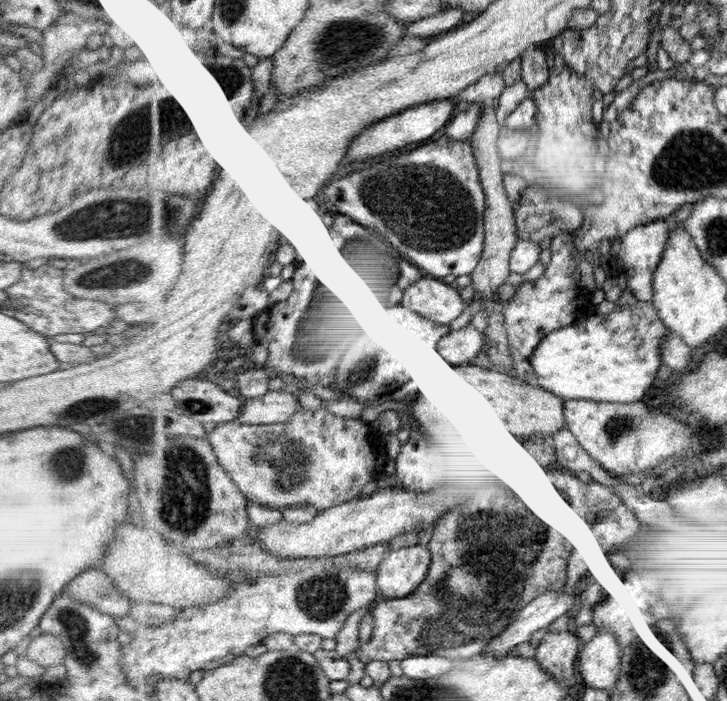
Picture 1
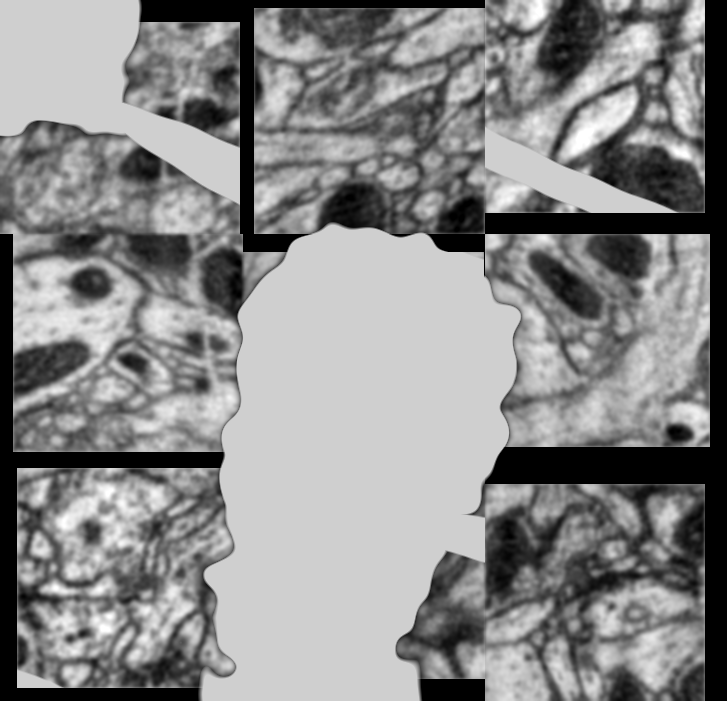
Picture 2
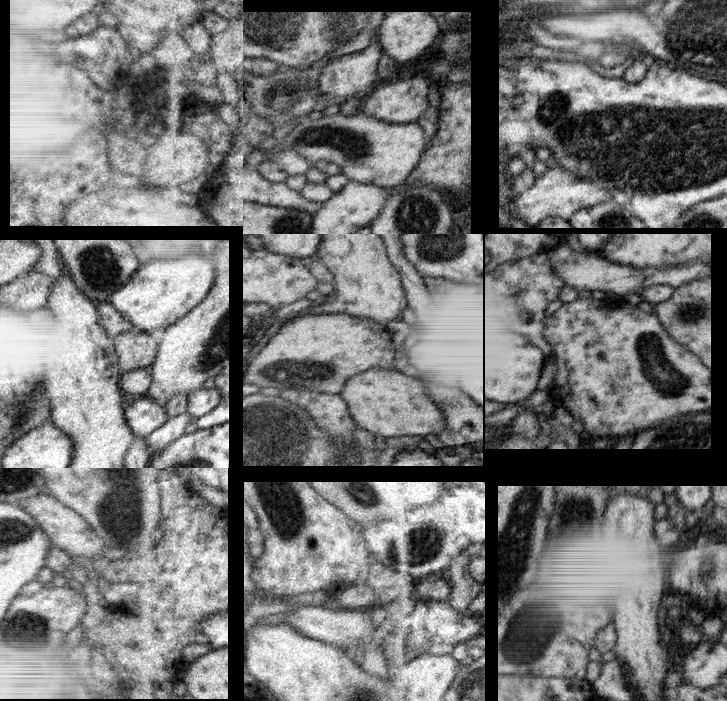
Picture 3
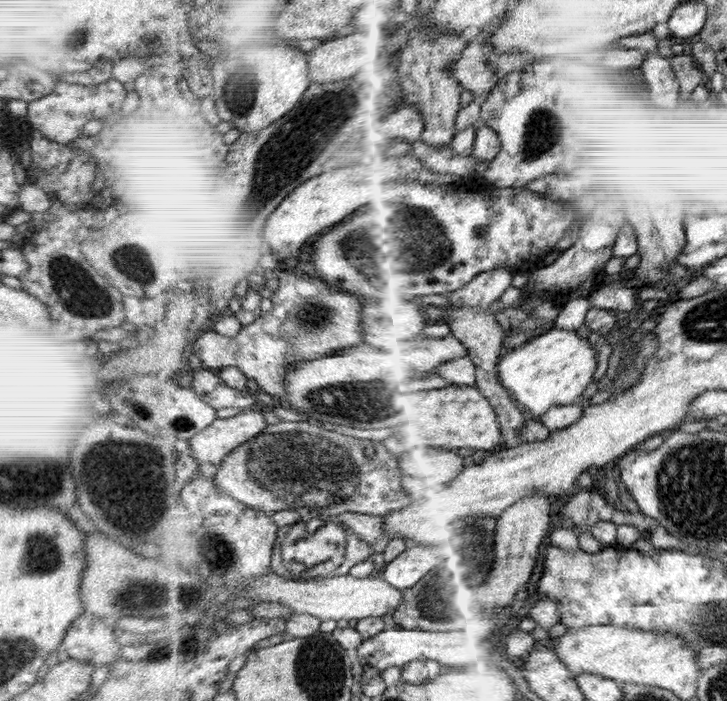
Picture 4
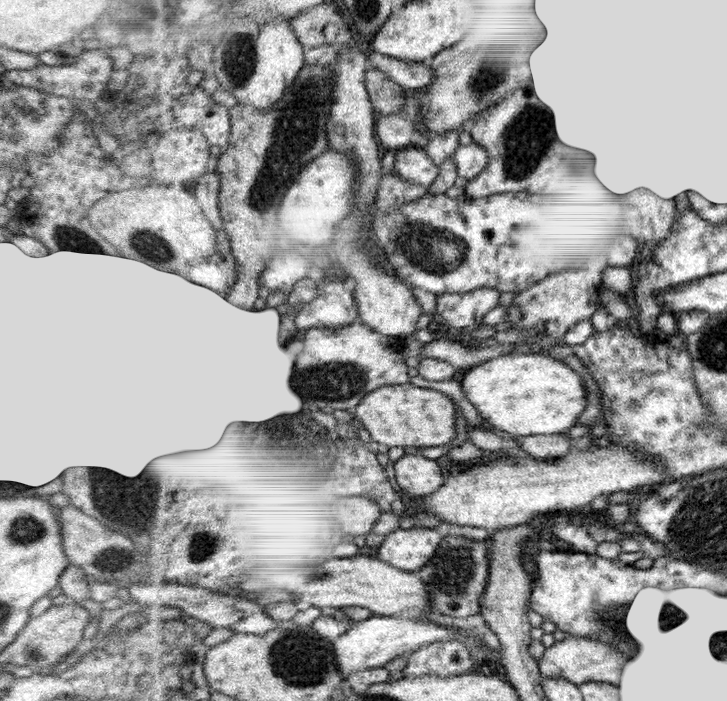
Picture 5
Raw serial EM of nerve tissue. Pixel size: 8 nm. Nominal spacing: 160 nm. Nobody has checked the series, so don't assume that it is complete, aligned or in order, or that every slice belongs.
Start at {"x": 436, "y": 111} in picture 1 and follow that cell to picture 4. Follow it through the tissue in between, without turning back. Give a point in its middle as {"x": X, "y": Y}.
{"x": 321, "y": 202}

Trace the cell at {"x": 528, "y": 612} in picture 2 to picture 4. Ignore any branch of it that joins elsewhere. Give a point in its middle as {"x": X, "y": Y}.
{"x": 395, "y": 647}

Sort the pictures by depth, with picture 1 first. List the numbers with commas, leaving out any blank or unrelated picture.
1, 2, 4, 5, 3

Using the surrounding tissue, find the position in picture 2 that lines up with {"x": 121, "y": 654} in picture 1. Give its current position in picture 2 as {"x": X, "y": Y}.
{"x": 195, "y": 399}

